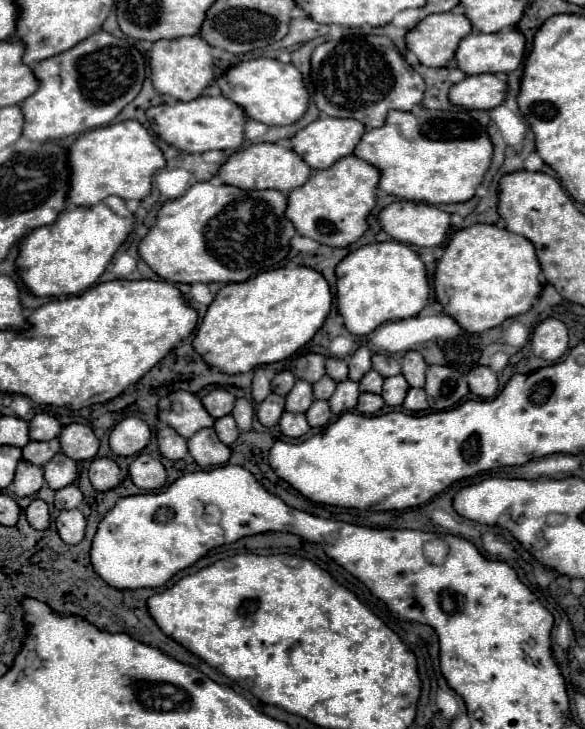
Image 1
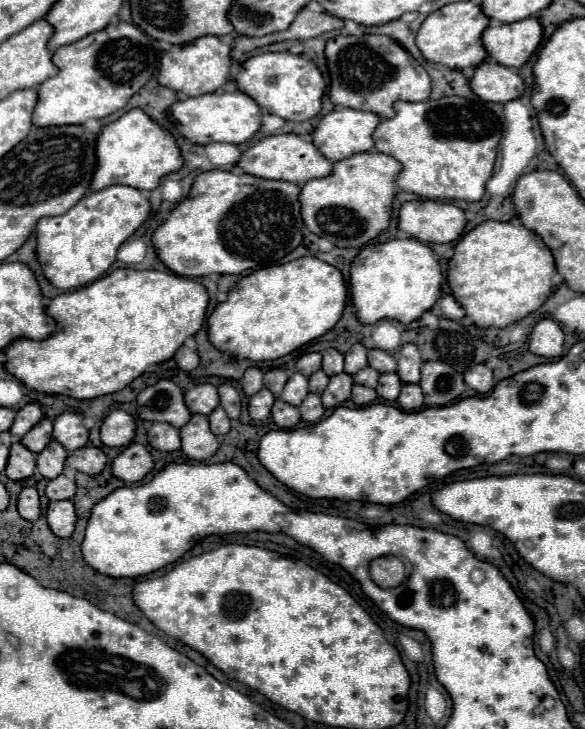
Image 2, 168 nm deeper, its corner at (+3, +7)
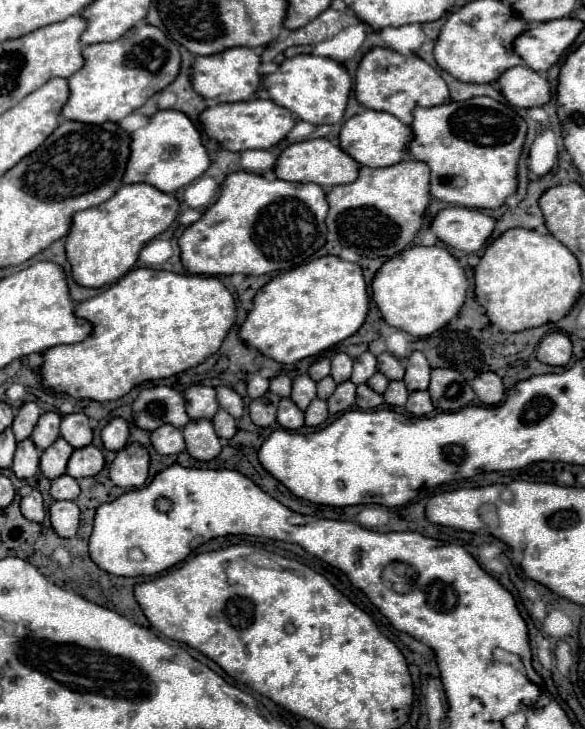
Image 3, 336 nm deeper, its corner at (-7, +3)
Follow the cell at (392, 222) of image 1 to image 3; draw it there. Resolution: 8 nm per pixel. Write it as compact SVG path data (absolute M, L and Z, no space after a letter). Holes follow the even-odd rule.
M466 207L440 209L430 223L430 231L448 247L476 253L494 229L494 219Z

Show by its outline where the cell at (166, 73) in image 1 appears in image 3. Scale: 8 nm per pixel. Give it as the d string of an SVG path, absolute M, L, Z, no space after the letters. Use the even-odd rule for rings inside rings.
M232 47L214 55L196 57L192 65L192 87L198 95L204 99L216 99L222 103L234 103L234 101L248 101L254 97L256 89L260 87L260 51L250 47Z

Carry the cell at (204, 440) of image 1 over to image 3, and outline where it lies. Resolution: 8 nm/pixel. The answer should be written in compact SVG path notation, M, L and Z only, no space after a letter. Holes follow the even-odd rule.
M194 419L184 429L186 451L198 461L212 461L220 451L220 439L208 419Z

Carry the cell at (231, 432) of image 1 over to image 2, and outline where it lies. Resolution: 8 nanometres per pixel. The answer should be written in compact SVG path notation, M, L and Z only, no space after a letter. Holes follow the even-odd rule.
M216 407L208 415L208 419L210 419L210 429L212 429L212 433L216 437L222 437L222 435L226 435L230 431L230 419L228 419L228 415L226 415L226 411L222 407Z

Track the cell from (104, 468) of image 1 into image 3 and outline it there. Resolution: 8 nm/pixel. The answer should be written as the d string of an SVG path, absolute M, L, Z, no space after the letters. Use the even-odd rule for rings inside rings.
M94 445L76 449L68 461L68 469L66 473L74 479L82 479L82 477L92 477L96 473L102 471L106 459L102 455L102 451Z

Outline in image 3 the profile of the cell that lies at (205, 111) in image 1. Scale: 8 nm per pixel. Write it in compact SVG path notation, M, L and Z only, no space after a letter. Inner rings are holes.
M250 99L250 101L238 101L238 103L220 103L216 107L210 107L210 113L204 113L202 117L204 131L210 139L224 145L228 151L246 151L246 149L270 149L276 143L280 143L286 133L294 125L294 115L276 105L274 101L262 101L262 99Z

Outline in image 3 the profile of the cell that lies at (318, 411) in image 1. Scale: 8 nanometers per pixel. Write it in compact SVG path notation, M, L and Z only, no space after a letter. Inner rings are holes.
M314 399L310 403L310 407L304 411L304 415L306 415L306 425L310 425L310 427L316 427L316 425L324 423L328 419L328 405L326 405L326 401Z

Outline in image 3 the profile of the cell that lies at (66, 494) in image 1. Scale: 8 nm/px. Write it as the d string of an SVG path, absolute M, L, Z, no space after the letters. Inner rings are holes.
M60 475L58 479L52 481L52 489L50 489L52 499L76 499L80 495L80 485L74 477L70 475Z

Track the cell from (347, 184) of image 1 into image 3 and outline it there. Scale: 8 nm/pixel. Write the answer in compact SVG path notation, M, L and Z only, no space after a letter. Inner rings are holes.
M404 159L390 167L360 167L358 179L348 185L336 185L326 193L330 205L326 227L344 247L356 247L362 257L394 257L404 251L422 225L428 195L430 169L426 163Z

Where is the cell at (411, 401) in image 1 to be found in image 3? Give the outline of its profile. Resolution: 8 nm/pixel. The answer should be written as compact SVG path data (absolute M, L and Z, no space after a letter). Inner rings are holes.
M412 391L408 397L408 403L406 403L406 411L412 415L418 415L418 417L432 413L434 405L430 401L428 391Z

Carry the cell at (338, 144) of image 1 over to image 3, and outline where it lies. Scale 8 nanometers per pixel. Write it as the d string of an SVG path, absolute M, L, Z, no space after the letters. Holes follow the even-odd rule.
M362 111L354 117L350 117L342 129L340 129L340 147L346 151L358 165L368 167L388 167L404 159L406 143L410 141L412 131L408 125L404 125L400 119L396 119L392 113L384 111Z

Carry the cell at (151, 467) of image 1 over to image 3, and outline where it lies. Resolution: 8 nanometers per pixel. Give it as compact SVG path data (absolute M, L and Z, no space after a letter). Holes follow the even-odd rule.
M130 443L122 451L118 451L116 459L110 465L110 479L118 487L142 487L148 479L150 471L150 455L148 449Z

